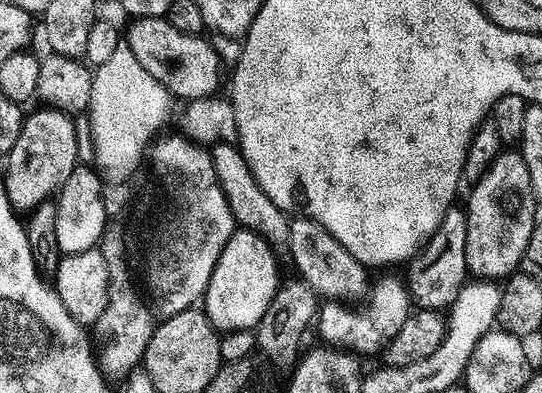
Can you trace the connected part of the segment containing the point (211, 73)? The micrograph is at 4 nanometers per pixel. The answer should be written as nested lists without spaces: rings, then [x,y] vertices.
[[[166,17],[137,18],[130,23],[131,51],[141,60],[141,66],[176,99],[210,98],[219,86],[219,54],[198,34],[177,32]]]

